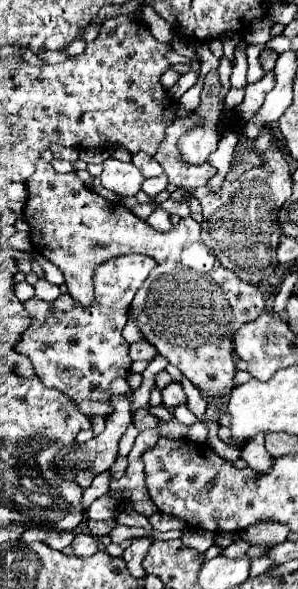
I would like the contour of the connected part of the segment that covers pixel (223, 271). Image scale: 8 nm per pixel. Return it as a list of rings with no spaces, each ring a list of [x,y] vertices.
[[[37,160],[35,166],[37,166],[35,172],[25,182],[27,186],[27,202],[23,208],[25,220],[31,228],[33,248],[41,252],[45,258],[49,258],[63,272],[69,294],[79,304],[89,306],[93,302],[95,266],[99,266],[109,258],[129,252],[151,256],[157,262],[157,266],[153,268],[151,276],[145,280],[145,284],[139,288],[139,292],[131,302],[131,314],[139,322],[143,338],[147,338],[161,356],[165,356],[171,364],[175,364],[203,396],[221,400],[225,394],[229,394],[237,386],[235,360],[233,360],[233,332],[241,324],[255,320],[267,308],[261,288],[257,284],[241,280],[233,270],[225,268],[219,262],[219,258],[203,244],[201,226],[191,216],[183,218],[179,226],[171,228],[169,232],[157,232],[145,220],[137,218],[121,202],[109,202],[99,194],[95,194],[93,190],[85,188],[75,172],[59,174],[45,160]]]

